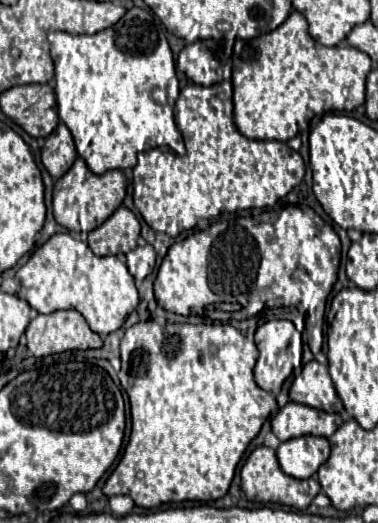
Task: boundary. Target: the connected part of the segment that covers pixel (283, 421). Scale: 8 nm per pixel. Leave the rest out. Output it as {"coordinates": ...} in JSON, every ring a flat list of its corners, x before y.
{"coordinates":[[288,402,272,418,272,432,278,440,290,440,296,436,332,436,334,430,342,424,338,414,328,414,324,410,310,408,306,404]]}

